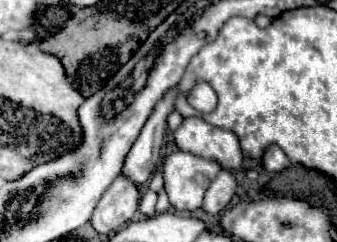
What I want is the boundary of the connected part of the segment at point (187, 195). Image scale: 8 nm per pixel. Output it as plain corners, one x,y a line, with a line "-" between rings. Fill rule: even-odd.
185,151
171,153
163,163
163,179
169,203
177,211
195,211
203,203
205,189
221,167
215,161

